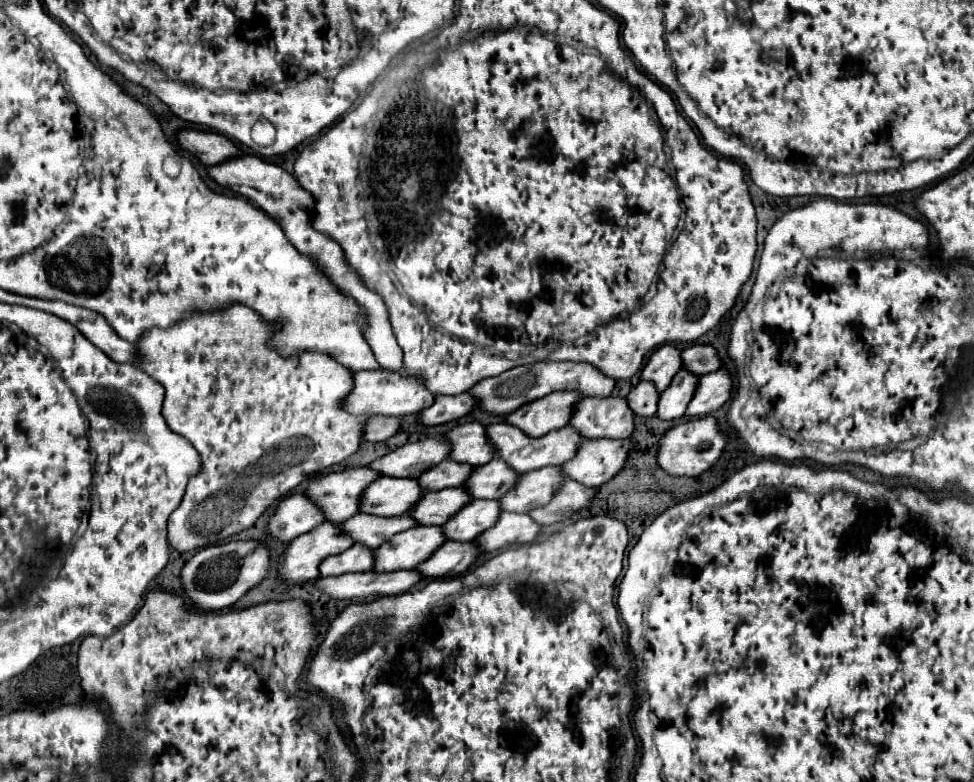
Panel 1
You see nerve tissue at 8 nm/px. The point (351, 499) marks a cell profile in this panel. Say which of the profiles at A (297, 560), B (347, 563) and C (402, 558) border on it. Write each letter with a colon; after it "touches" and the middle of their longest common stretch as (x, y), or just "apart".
A: touches (333, 520)
B: apart
C: apart

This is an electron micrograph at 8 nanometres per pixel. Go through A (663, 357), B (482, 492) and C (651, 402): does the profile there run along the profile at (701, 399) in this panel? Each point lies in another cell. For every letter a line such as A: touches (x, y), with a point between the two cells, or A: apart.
A: apart
B: apart
C: apart

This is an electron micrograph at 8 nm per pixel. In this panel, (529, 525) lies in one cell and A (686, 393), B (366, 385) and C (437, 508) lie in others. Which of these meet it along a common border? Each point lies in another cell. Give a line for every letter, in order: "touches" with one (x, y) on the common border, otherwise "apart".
A: apart
B: apart
C: apart

